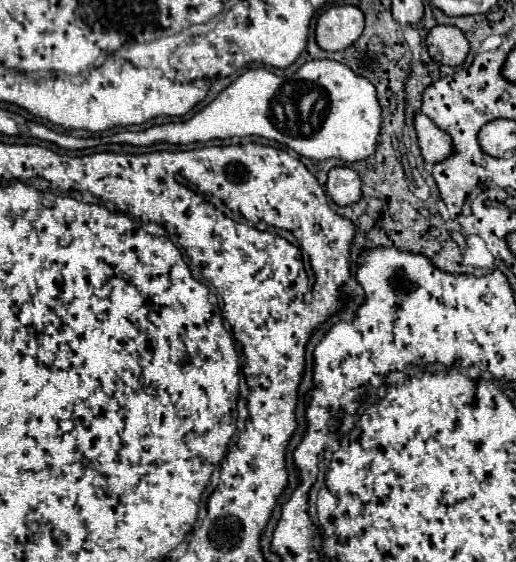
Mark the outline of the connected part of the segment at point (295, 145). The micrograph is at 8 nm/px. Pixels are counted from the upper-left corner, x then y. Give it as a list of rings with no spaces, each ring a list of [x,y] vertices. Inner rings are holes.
[[[334,60],[306,62],[298,72],[294,72],[288,78],[276,76],[266,68],[252,68],[252,70],[244,72],[242,76],[238,76],[236,82],[232,82],[224,92],[220,92],[220,96],[212,104],[208,104],[204,110],[194,114],[190,120],[152,126],[152,128],[142,130],[142,132],[120,132],[120,134],[114,134],[108,138],[84,140],[84,138],[74,138],[68,134],[54,132],[54,130],[50,130],[42,124],[36,124],[36,122],[28,123],[29,135],[32,138],[52,142],[52,144],[66,148],[66,150],[84,150],[84,148],[92,148],[98,144],[152,146],[158,142],[192,144],[192,142],[208,142],[208,140],[232,138],[232,136],[262,136],[262,138],[268,138],[268,140],[274,140],[280,144],[286,144],[288,148],[292,148],[300,156],[306,156],[312,160],[340,158],[342,162],[356,162],[356,160],[366,160],[368,156],[372,156],[376,152],[376,146],[378,146],[380,126],[382,126],[382,110],[380,110],[380,102],[378,102],[374,84],[368,78],[352,72],[346,64],[340,64]]]

